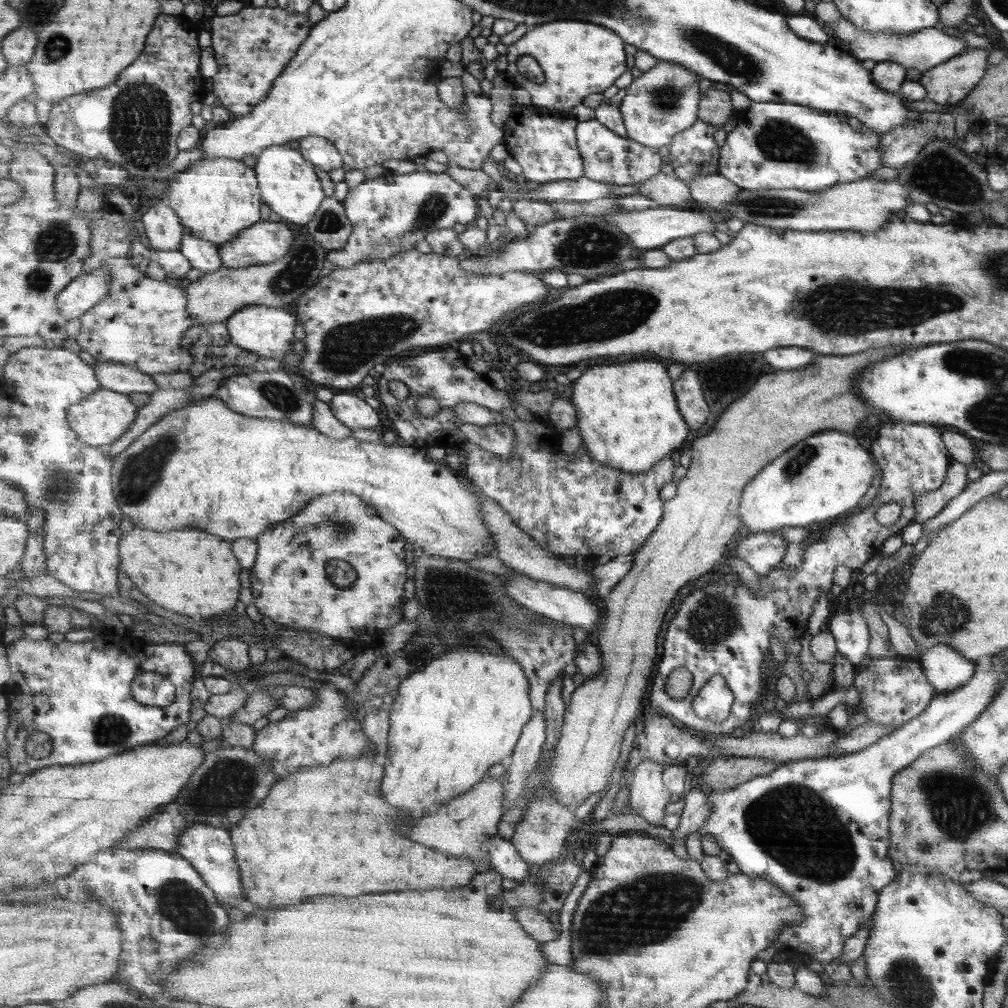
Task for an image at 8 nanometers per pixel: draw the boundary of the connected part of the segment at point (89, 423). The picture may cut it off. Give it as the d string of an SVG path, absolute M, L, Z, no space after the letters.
M100 388L90 397L70 406L68 418L71 428L83 442L105 449L117 442L138 420L138 409L139 407L132 401L130 395Z

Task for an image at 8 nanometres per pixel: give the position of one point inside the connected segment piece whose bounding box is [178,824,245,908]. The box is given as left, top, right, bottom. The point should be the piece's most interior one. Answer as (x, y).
(211, 851)

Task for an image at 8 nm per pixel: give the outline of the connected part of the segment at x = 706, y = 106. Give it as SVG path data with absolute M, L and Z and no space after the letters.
M708 88L703 92L698 118L708 122L711 126L723 126L729 122L733 109L733 100L729 93Z

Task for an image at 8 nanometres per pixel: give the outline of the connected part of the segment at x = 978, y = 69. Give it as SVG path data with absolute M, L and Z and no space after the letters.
M965 47L950 61L923 73L918 82L926 90L926 98L943 106L963 101L986 73L986 55L986 49Z

